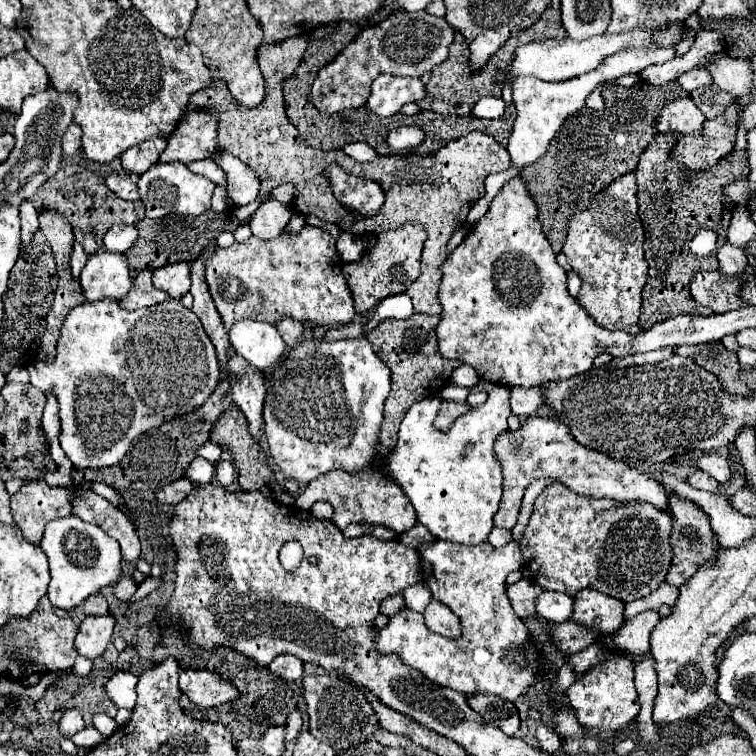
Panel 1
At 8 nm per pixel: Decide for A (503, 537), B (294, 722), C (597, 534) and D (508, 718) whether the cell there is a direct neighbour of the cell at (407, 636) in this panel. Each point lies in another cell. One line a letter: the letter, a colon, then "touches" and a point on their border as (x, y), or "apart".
A: touches (496, 546)
B: apart
C: touches (520, 554)
D: touches (492, 694)

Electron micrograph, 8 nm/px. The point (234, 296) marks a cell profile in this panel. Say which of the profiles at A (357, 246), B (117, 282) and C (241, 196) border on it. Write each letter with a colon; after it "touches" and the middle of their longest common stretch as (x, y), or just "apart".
A: touches (337, 252)
B: apart
C: apart

